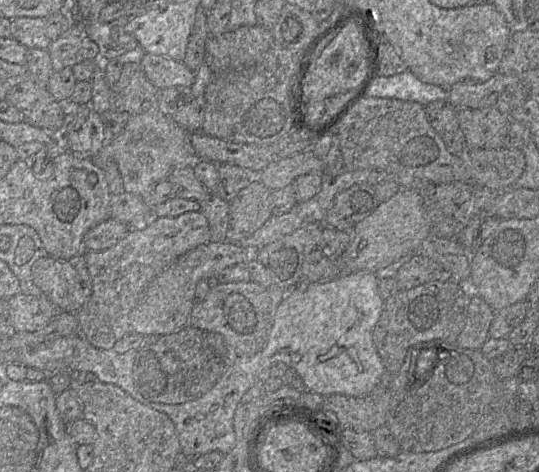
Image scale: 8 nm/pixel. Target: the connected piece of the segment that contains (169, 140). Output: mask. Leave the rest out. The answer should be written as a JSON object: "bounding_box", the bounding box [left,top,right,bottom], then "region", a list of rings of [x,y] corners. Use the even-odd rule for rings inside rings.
{"bounding_box":[111,110,201,198],"region":[[[156,110],[130,116],[125,128],[112,139],[111,146],[113,157],[123,181],[124,191],[140,198],[149,196],[155,186],[162,180],[167,179],[174,169],[194,168],[201,160],[192,148],[190,132],[178,125],[172,116],[166,116]]]}

